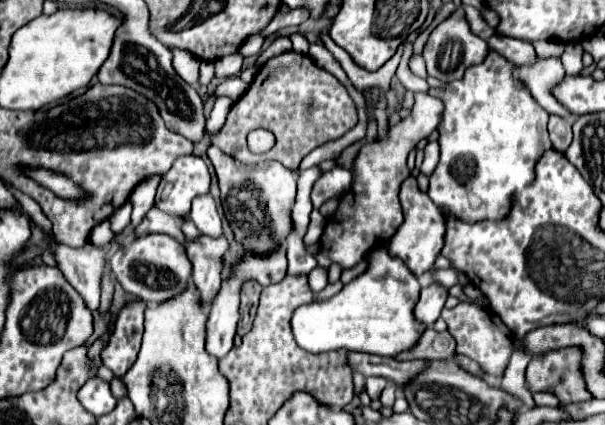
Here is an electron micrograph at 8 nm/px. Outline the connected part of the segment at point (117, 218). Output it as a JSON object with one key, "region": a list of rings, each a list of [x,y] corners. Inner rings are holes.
{"region":[[[126,202],[126,204],[122,206],[122,214],[116,212],[114,218],[110,218],[110,228],[112,228],[112,232],[122,232],[122,230],[128,226],[128,220],[130,220],[130,208],[132,208],[132,204]]]}

